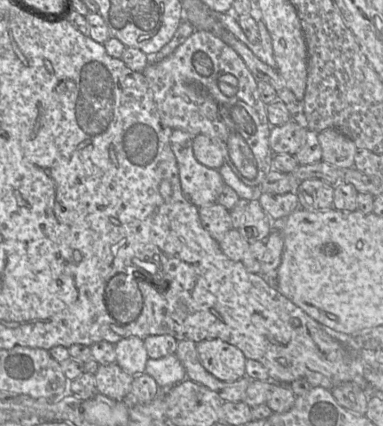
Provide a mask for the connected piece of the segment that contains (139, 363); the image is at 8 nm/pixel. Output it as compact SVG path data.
M131 336L115 344L116 364L126 373L135 376L145 373L146 362L149 358L144 341Z

